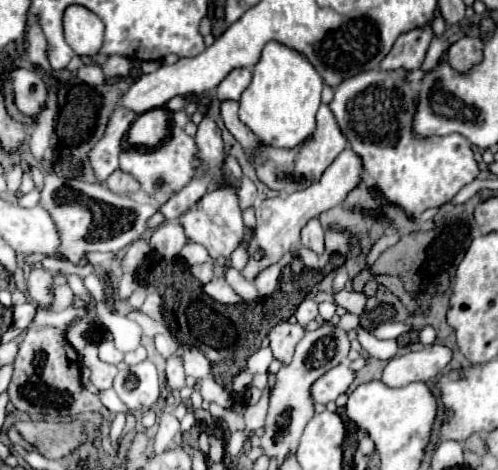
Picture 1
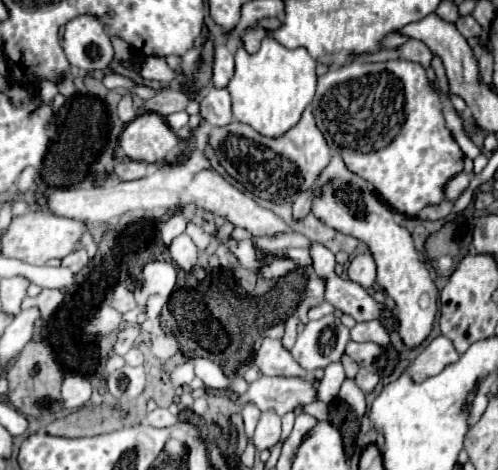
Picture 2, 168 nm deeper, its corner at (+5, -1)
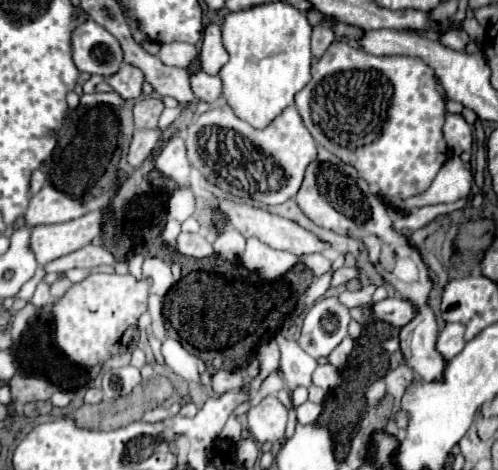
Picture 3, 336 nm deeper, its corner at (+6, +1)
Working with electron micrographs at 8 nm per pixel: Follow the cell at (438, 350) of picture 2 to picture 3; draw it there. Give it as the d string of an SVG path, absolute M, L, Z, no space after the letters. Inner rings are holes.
M454 322L454 324L446 324L446 328L440 332L436 348L446 360L452 360L452 356L462 352L464 344L466 344L464 342L464 326Z

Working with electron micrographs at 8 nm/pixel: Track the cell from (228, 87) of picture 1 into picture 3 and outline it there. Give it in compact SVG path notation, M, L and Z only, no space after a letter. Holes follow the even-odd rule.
M214 22L204 28L204 42L202 42L202 50L200 50L200 62L202 62L202 70L206 74L218 74L220 68L228 62L228 52L222 46L220 26L214 24Z

